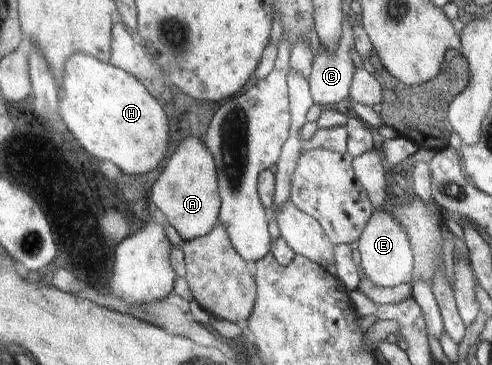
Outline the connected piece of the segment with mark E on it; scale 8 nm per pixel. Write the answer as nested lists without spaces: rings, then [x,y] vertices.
[[[389,210],[376,211],[358,242],[358,250],[362,258],[361,270],[367,279],[378,287],[392,288],[402,283],[409,284],[413,279],[415,268],[414,248],[409,239],[405,229],[391,217]]]

